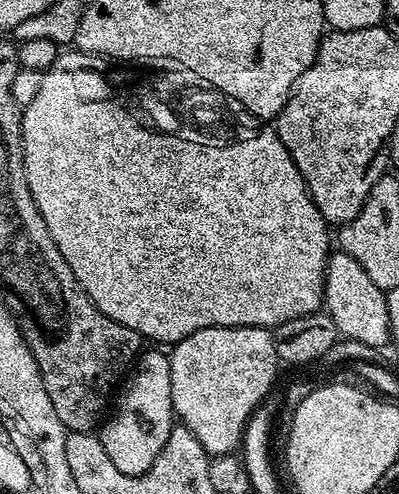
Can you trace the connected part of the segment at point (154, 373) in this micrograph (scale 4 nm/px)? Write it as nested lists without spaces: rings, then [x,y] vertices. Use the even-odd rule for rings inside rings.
[[[147,352],[137,359],[131,373],[132,381],[131,376],[127,381],[128,389],[119,393],[120,401],[119,396],[115,401],[116,413],[103,421],[98,432],[106,454],[110,454],[110,462],[114,462],[122,474],[131,476],[146,474],[150,466],[154,466],[174,427],[168,356],[160,352]]]

